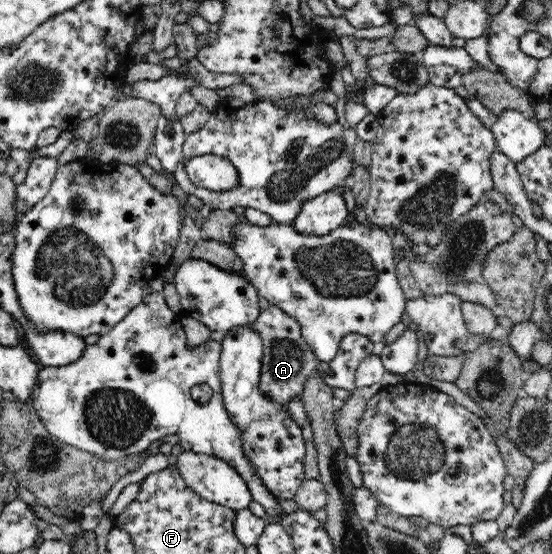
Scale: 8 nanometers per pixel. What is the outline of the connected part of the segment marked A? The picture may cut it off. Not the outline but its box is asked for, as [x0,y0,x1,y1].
[250,304,319,409]

